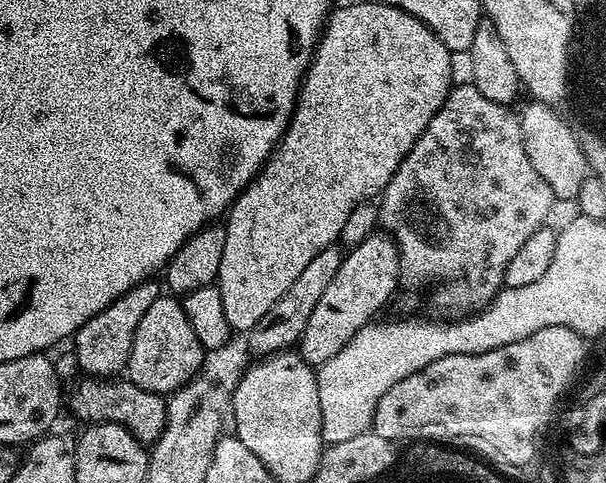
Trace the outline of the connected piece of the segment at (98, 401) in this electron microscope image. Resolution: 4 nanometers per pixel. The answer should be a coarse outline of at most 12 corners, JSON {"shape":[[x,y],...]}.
{"shape":[[84,379],[67,405],[81,423],[127,427],[149,447],[167,401],[128,379]]}

